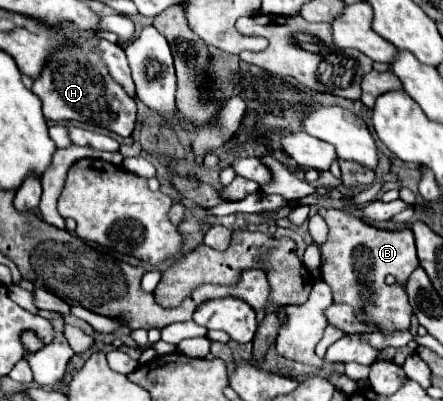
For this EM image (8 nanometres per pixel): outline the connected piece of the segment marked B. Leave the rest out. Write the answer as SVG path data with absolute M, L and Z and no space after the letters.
M319 209L321 217L329 225L327 243L321 245L321 277L329 283L335 303L347 303L355 309L361 321L371 319L383 333L395 329L409 329L411 305L403 285L387 285L385 277L395 275L401 283L419 265L415 253L413 231L409 227L401 231L377 229L345 209Z

